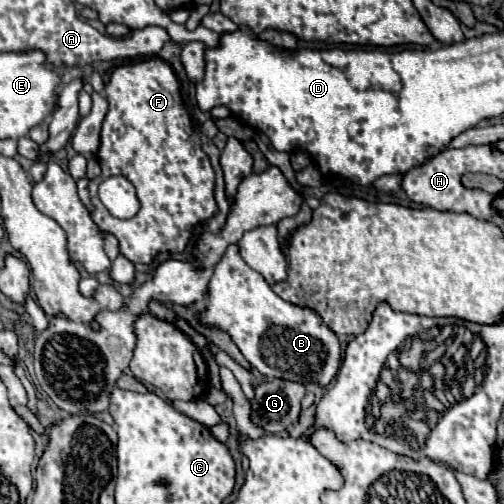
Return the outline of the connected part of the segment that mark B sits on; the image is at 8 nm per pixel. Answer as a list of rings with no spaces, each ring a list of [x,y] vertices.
[[[232,243],[218,261],[208,291],[210,299],[208,309],[202,313],[202,321],[228,331],[248,363],[266,379],[328,387],[336,377],[342,361],[338,335],[312,307],[300,307],[280,299],[268,281],[246,265],[236,243]]]

